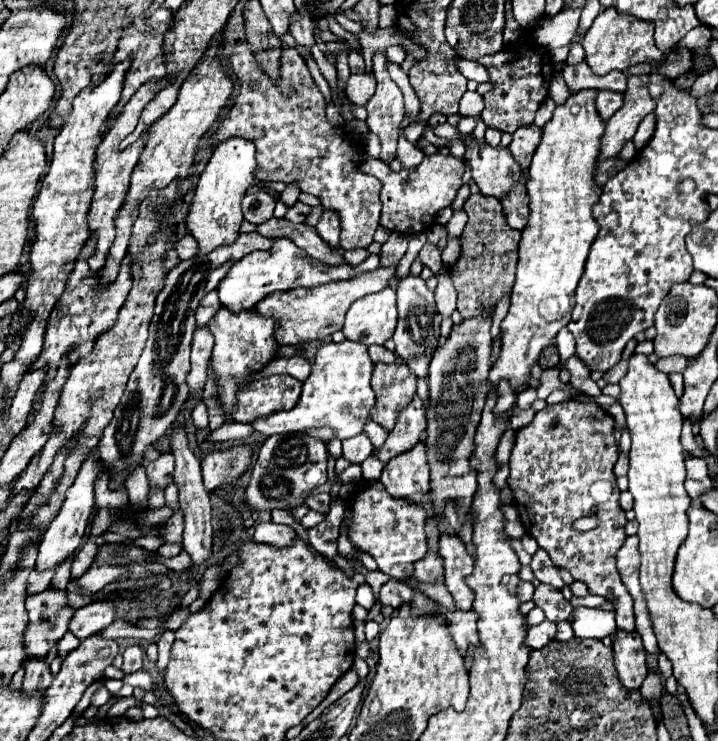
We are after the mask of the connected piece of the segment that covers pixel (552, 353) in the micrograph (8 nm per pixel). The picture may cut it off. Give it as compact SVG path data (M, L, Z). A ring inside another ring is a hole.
M546 346L546 348L542 350L542 354L540 354L538 364L540 364L542 368L554 368L554 366L558 366L560 360L558 360L558 350L556 350L556 346Z

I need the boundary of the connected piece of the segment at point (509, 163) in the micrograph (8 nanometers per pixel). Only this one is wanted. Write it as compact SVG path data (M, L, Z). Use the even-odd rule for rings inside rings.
M474 138L470 146L466 146L464 160L472 168L472 180L486 196L504 198L522 176L522 168L508 148L492 148L488 142L480 144Z

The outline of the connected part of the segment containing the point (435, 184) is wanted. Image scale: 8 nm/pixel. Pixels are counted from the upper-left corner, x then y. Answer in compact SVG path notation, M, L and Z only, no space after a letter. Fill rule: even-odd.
M432 154L432 156L424 156L424 160L416 168L408 168L408 170L404 168L400 172L390 170L389 165L373 158L367 158L362 162L359 170L376 176L384 184L380 192L380 200L382 200L380 226L384 226L390 232L414 236L434 224L436 212L452 206L458 188L462 186L464 168L466 168L464 160L444 154Z

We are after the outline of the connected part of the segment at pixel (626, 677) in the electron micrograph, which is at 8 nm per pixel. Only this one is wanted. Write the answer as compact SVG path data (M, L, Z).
M614 632L614 664L622 684L628 690L636 690L642 686L648 666L646 666L646 650L638 632Z

